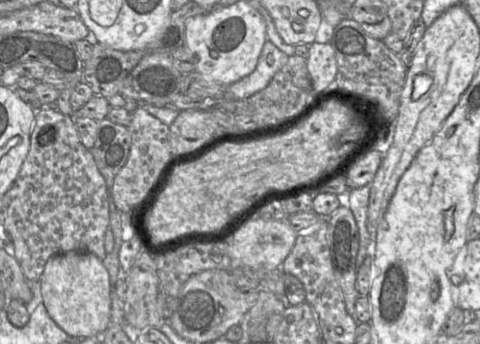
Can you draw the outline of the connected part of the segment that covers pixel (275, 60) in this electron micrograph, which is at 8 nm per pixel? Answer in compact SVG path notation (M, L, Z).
M267 40L255 70L227 87L222 99L242 100L268 86L274 75L287 63L289 56Z

